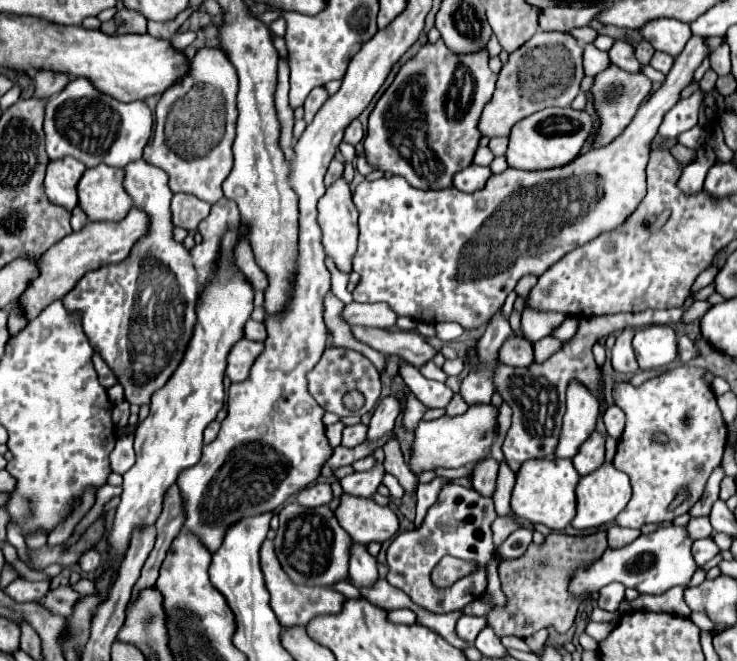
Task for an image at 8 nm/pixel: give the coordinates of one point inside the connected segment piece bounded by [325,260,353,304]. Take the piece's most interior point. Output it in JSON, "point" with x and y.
{"point":[339,281]}

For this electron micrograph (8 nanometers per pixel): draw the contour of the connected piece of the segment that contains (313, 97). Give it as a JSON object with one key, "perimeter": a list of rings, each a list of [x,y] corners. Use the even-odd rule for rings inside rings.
{"perimeter":[[[315,88],[309,92],[305,104],[303,104],[303,110],[305,110],[305,122],[311,122],[313,116],[317,114],[317,110],[323,106],[323,102],[327,100],[327,92],[325,88]]]}

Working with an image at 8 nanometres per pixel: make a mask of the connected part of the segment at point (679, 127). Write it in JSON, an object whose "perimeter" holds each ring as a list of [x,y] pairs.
{"perimeter":[[[697,90],[693,92],[689,98],[677,102],[665,116],[663,122],[659,126],[659,136],[665,142],[671,142],[673,138],[677,138],[681,132],[693,128],[697,124],[697,116],[699,116],[699,108],[703,104],[705,92]]]}

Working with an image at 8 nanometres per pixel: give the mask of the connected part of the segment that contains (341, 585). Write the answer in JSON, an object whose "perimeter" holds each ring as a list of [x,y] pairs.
{"perimeter":[[[340,581],[337,584],[334,584],[332,588],[343,594],[347,599],[355,599],[361,597],[359,590],[346,581]]]}

